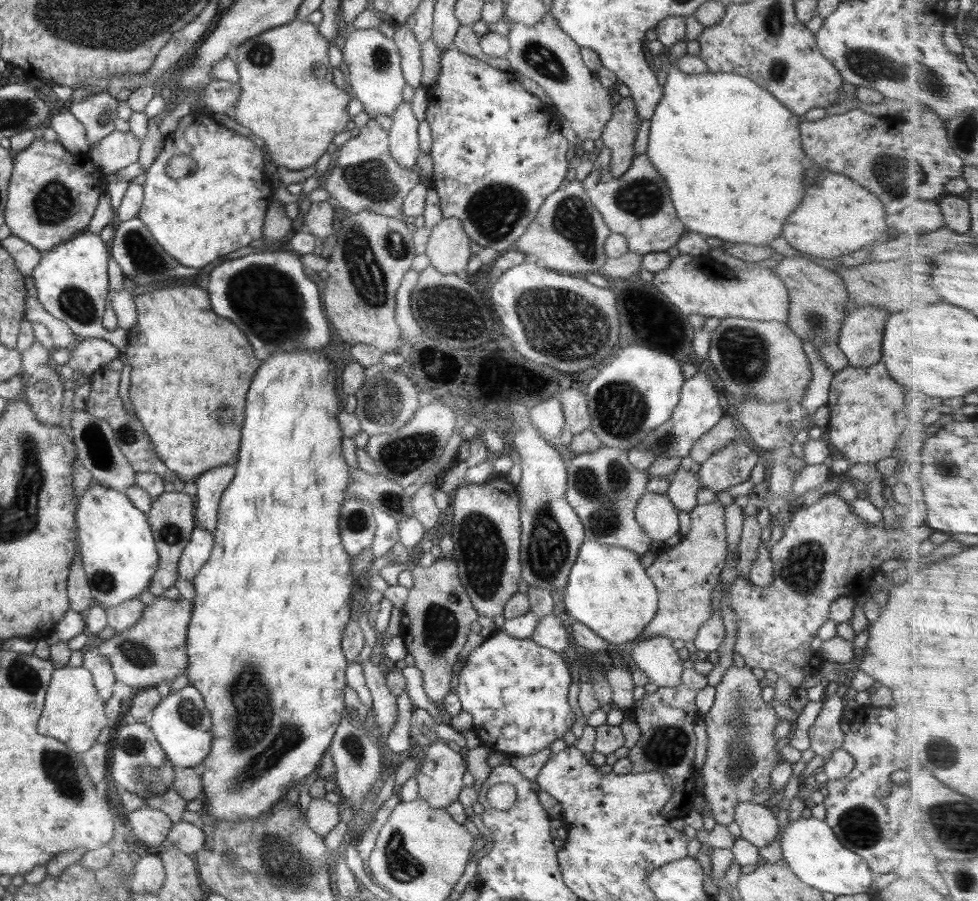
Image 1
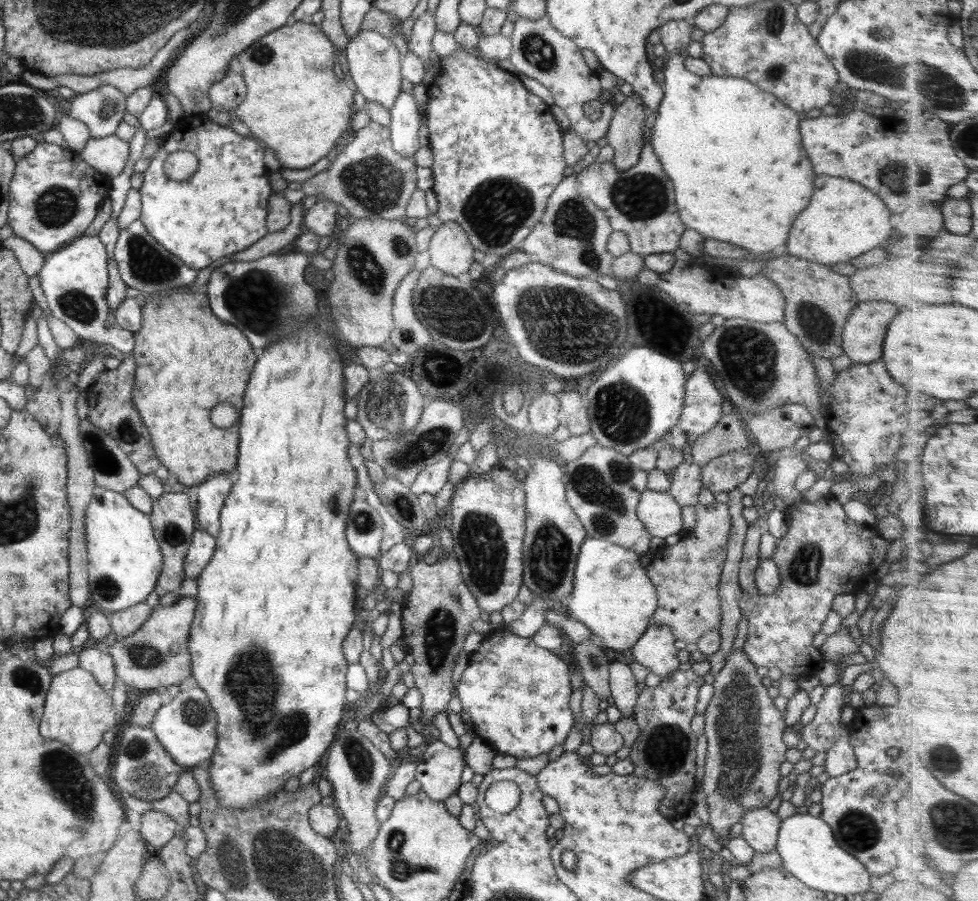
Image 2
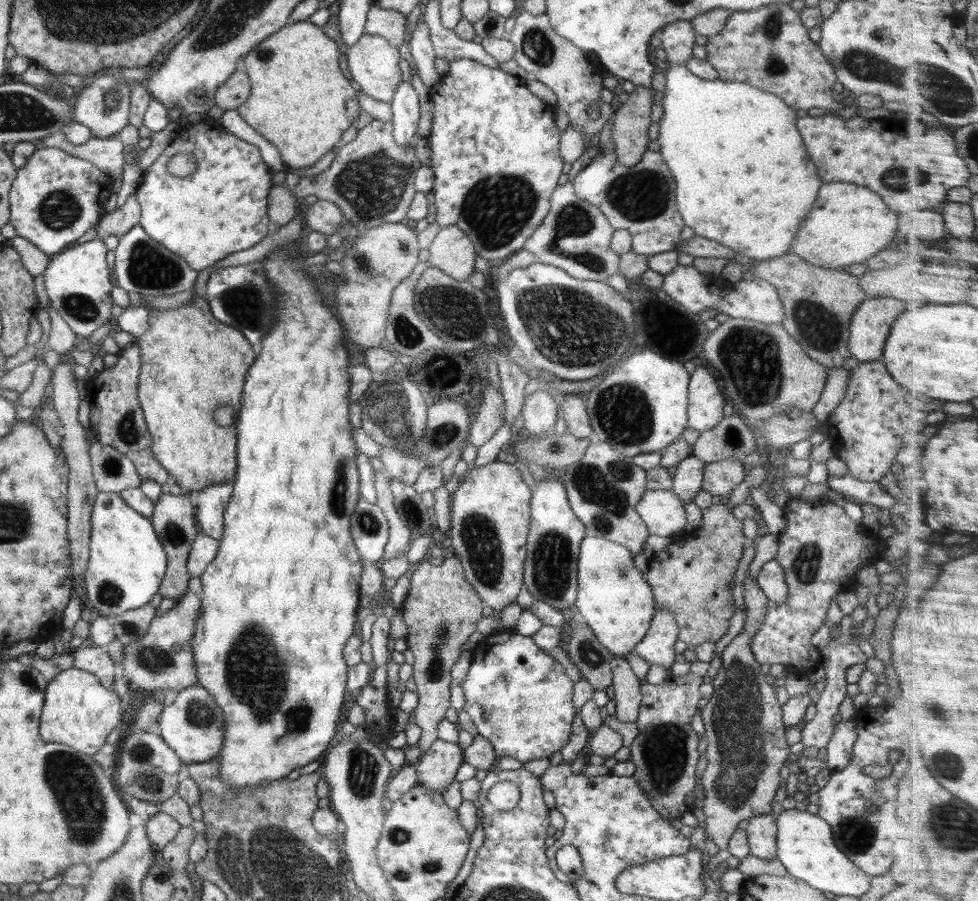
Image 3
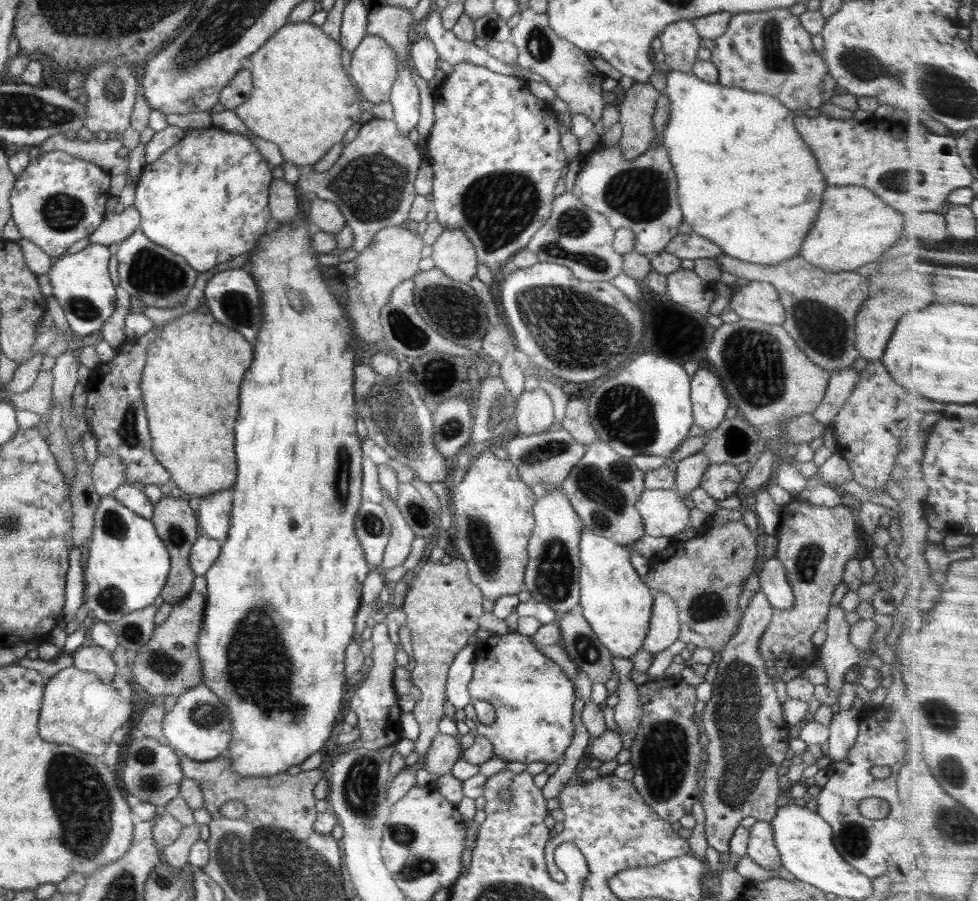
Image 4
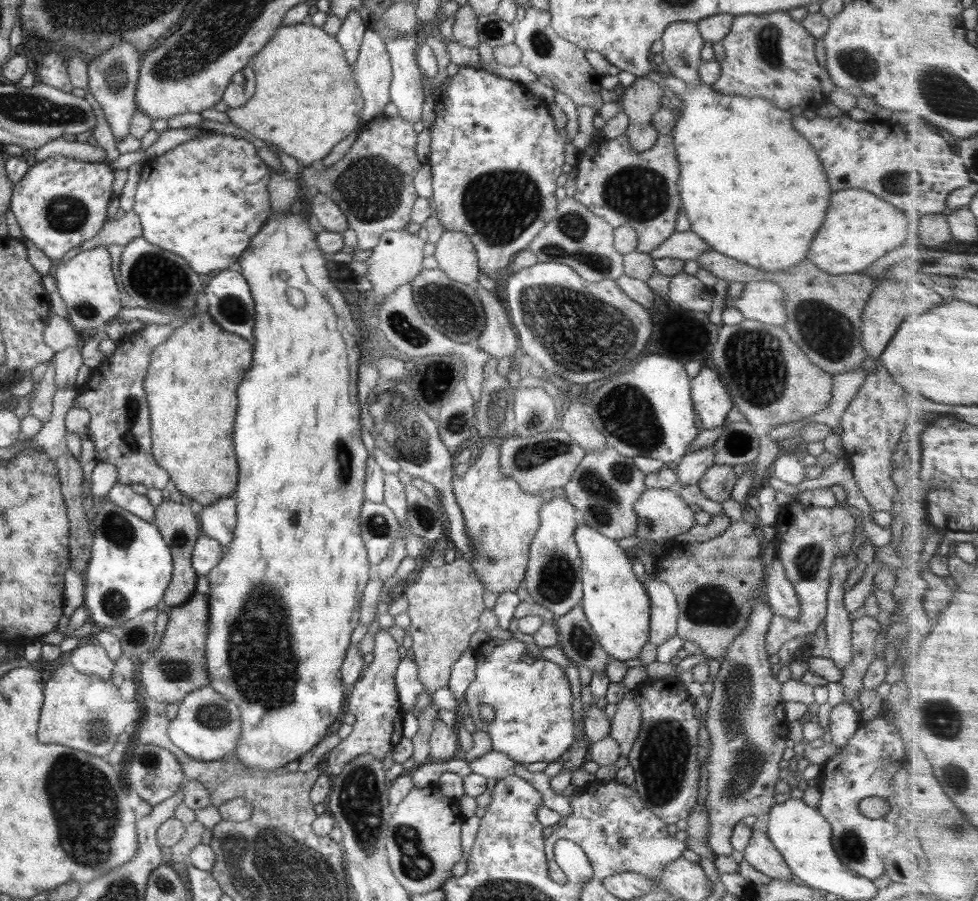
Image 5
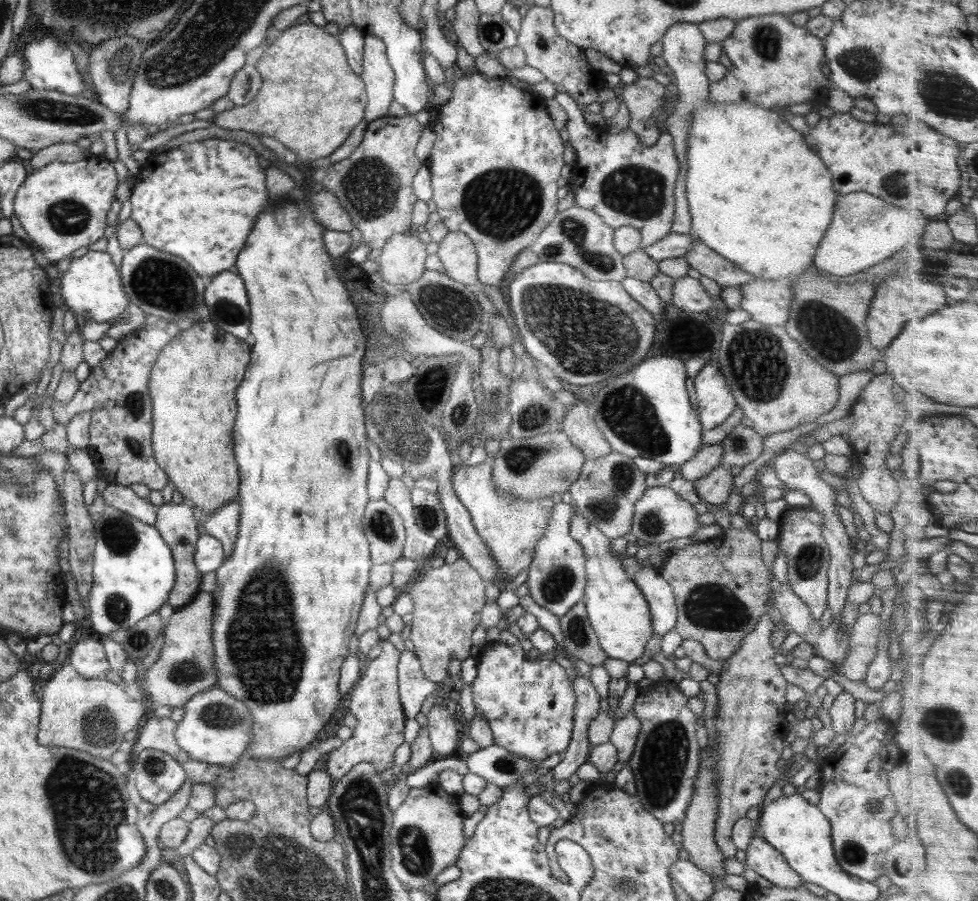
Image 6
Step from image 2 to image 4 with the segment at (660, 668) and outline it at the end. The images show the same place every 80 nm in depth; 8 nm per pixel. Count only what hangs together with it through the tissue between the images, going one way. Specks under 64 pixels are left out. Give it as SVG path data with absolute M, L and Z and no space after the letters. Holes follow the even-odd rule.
M652 590L652 616L643 642L643 649L653 654L653 658L679 639L679 612L676 604L662 594Z

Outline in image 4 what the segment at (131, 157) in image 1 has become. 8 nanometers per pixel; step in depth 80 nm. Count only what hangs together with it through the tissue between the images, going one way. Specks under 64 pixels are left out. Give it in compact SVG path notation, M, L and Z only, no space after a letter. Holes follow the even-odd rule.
M63 133L47 138L40 146L39 152L51 150L64 151L76 158L86 159L101 166L111 176L124 174L128 170L128 156L121 158L118 153L123 152L122 138L109 137L106 141L93 138L90 141L70 140Z

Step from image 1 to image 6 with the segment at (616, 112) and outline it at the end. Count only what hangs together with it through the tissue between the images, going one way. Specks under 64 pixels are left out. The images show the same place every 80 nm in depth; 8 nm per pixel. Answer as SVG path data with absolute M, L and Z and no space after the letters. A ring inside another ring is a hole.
M639 77L623 88L621 100L628 108L631 121L630 130L642 141L644 146L652 146L661 132L656 130L654 118L661 112L666 102L665 86L655 79Z

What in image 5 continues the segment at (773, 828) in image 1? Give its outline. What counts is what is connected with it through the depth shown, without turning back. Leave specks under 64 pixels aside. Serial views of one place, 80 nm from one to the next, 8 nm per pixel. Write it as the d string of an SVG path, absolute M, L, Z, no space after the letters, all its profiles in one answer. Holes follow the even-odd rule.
M752 828L750 841L743 851L744 859L758 872L774 880L792 880L793 874L778 849L768 839L768 832Z

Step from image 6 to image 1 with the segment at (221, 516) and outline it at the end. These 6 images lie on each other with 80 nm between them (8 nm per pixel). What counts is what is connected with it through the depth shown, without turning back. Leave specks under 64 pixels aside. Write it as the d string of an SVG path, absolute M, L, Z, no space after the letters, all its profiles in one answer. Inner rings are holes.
M220 466L205 470L196 480L196 525L214 533L217 528L219 502L225 488L235 477L235 466Z

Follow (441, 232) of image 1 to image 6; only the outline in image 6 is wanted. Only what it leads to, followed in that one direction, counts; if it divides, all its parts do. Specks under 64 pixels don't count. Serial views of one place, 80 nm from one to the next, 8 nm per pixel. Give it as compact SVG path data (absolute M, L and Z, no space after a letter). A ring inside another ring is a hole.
M449 231L444 240L435 246L436 255L452 280L468 287L479 282L476 247L466 234Z

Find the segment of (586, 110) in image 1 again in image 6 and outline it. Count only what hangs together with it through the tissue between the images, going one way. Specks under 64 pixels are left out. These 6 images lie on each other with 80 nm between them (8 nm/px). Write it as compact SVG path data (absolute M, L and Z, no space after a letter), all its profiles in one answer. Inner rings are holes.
M531 6L522 18L517 45L524 51L528 66L544 74L549 82L562 86L564 91L580 105L596 102L598 91L606 87L603 75L588 63L584 49L562 38L553 23L553 10L550 7Z

